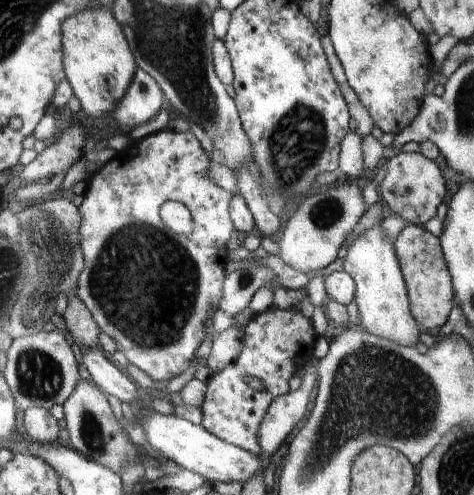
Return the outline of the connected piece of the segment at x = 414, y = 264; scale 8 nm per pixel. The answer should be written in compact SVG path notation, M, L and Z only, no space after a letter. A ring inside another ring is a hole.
M406 225L393 242L402 263L403 274L408 274L408 294L411 313L428 333L440 330L446 324L451 310L455 308L455 289L448 270L442 240L432 235L424 226Z

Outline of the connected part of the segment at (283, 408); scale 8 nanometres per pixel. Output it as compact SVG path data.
M312 358L304 368L302 384L298 390L275 398L267 410L259 429L259 443L264 452L275 453L294 430L294 426L304 418L310 393L317 380L317 358Z

